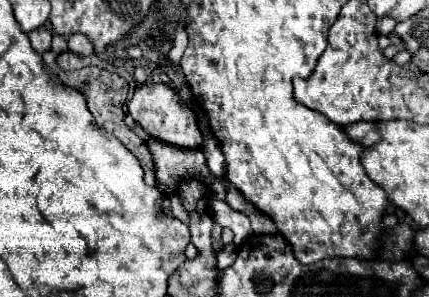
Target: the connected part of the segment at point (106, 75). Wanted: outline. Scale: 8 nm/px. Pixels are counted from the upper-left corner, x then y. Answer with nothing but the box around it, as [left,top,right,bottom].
[43,50,155,186]

